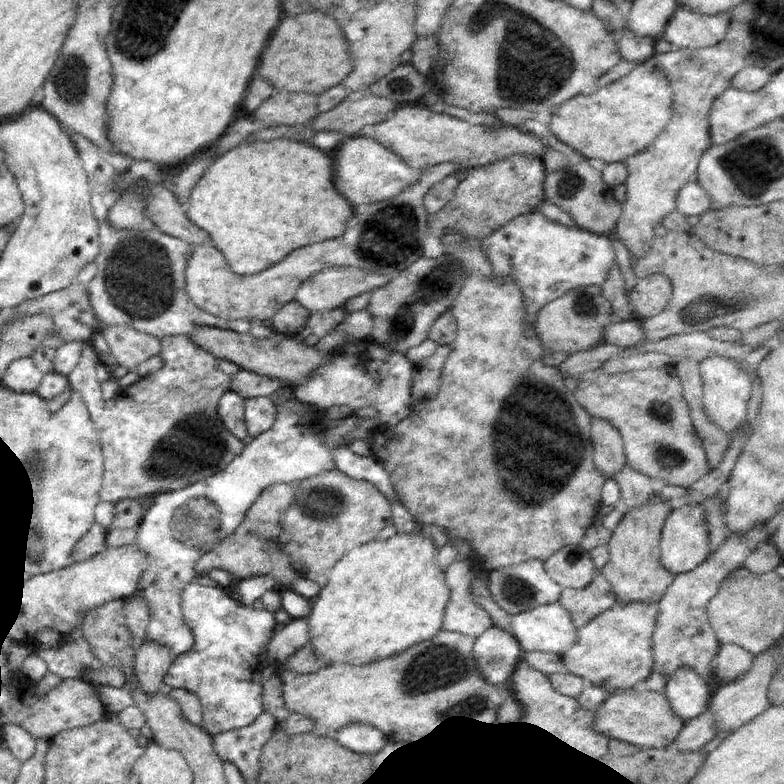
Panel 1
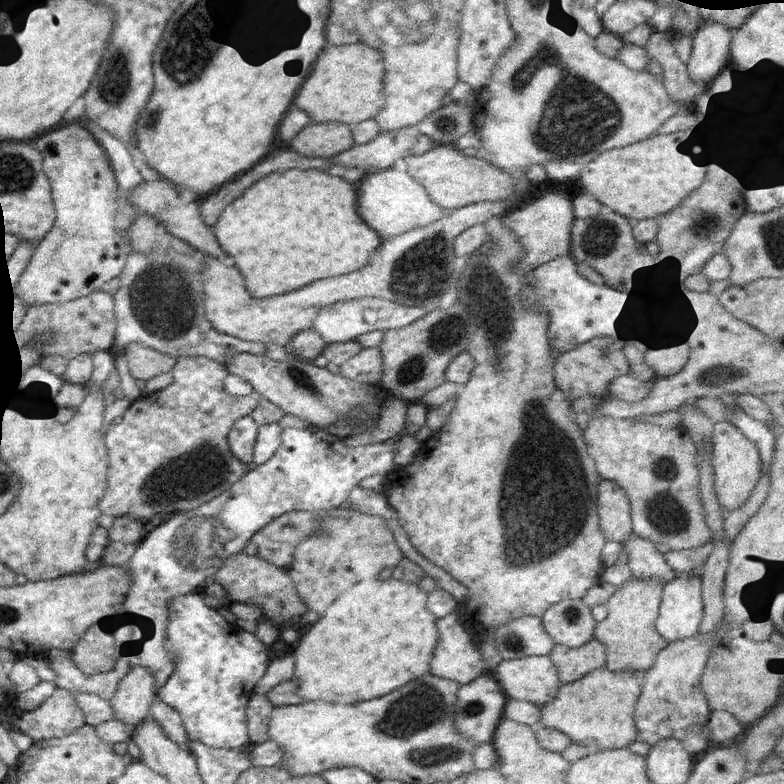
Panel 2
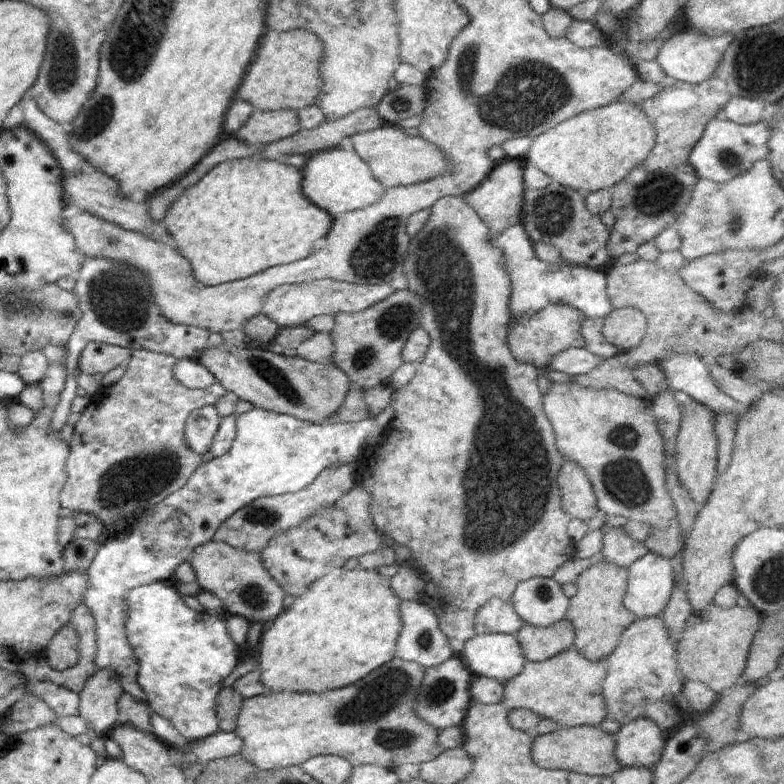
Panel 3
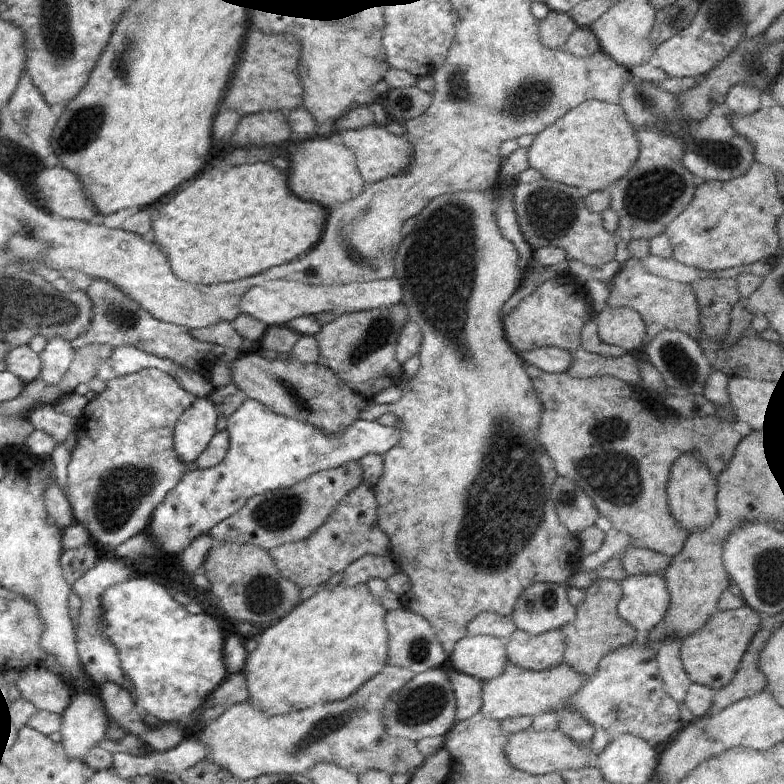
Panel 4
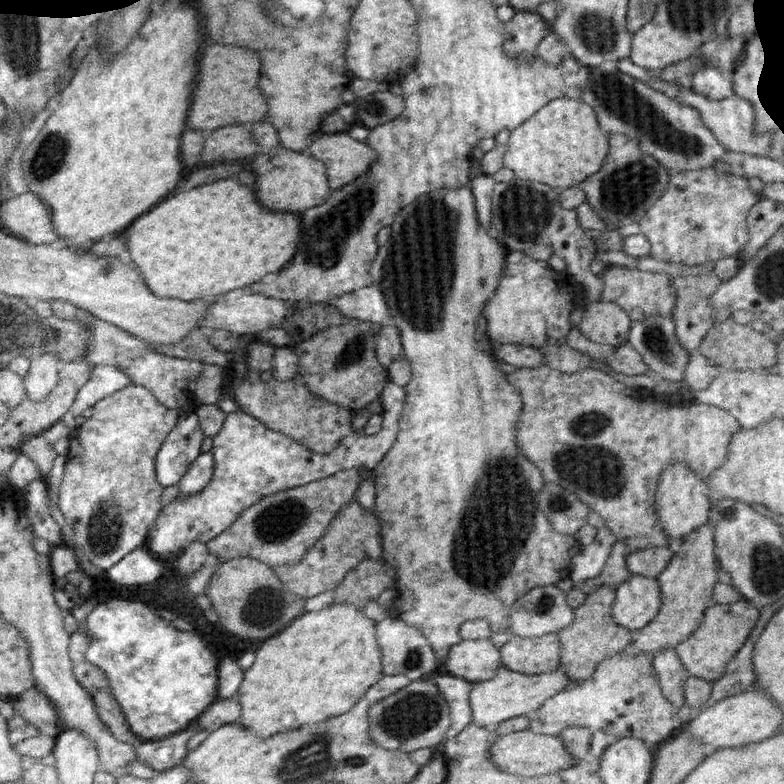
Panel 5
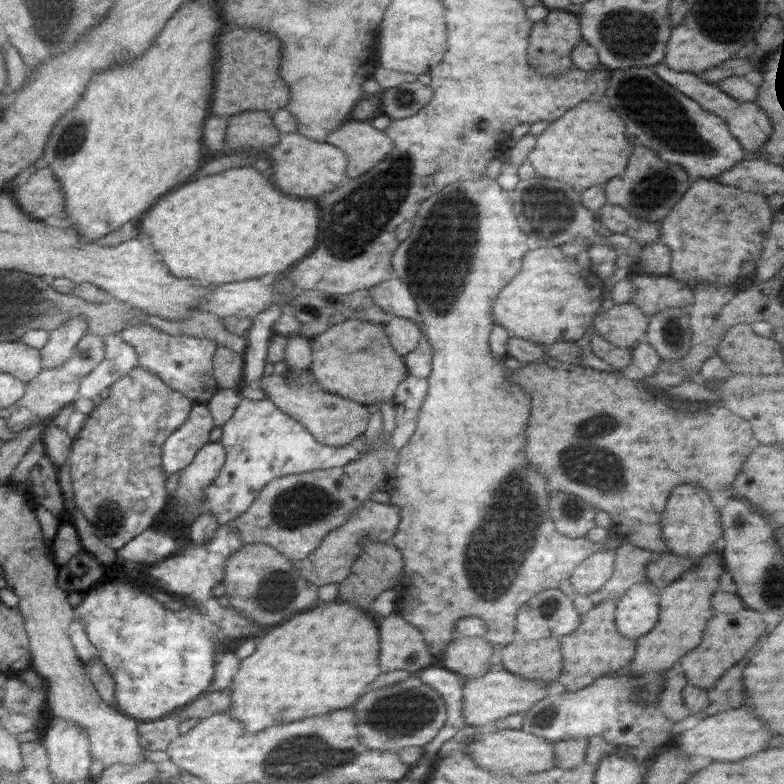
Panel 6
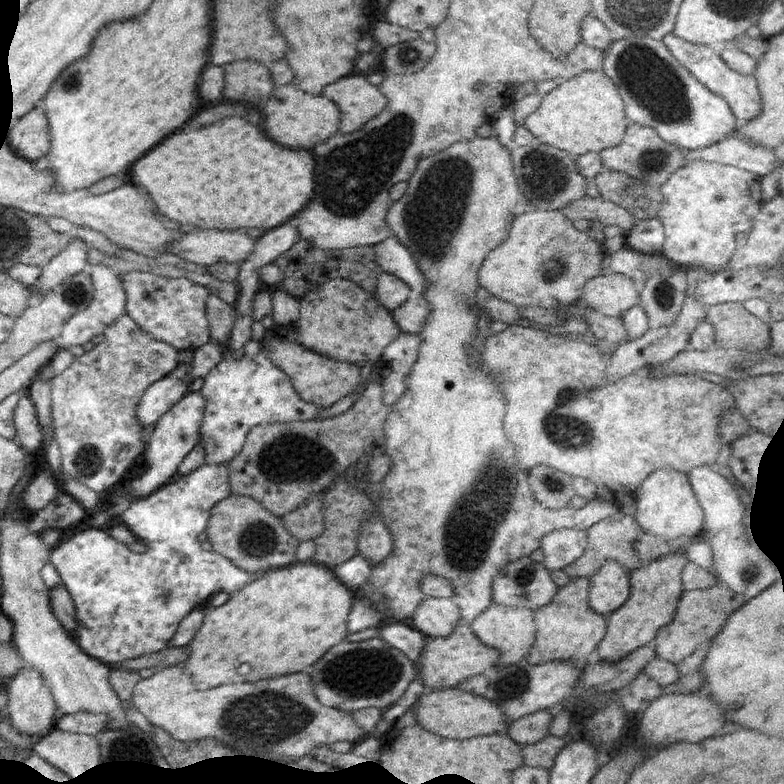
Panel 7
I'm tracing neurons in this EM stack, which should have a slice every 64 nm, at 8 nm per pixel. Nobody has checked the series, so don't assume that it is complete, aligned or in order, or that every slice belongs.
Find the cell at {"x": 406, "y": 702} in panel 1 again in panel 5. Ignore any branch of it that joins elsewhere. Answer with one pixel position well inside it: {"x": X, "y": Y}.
{"x": 232, "y": 763}

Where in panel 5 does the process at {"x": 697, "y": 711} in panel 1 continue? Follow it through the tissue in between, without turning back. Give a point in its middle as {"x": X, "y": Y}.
{"x": 625, "y": 768}

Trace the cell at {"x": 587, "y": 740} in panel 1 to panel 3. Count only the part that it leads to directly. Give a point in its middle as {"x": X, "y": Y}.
{"x": 506, "y": 783}

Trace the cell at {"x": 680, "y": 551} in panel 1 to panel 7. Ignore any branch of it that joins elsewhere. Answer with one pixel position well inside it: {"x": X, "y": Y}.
{"x": 609, "y": 588}

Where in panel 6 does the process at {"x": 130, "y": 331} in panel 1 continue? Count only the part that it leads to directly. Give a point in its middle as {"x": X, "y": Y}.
{"x": 55, "y": 388}

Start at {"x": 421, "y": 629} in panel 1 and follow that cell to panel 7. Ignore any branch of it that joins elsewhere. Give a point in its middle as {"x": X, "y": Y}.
{"x": 281, "y": 625}

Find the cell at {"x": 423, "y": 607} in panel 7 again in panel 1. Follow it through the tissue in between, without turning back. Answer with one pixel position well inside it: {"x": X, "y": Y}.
{"x": 549, "y": 629}

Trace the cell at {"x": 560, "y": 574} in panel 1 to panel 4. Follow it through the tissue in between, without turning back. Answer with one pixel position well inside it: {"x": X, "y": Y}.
{"x": 540, "y": 609}

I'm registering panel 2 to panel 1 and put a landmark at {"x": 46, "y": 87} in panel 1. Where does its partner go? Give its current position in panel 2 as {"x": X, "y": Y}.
{"x": 90, "y": 94}

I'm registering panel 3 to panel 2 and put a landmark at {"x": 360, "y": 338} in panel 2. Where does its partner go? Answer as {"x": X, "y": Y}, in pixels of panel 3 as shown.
{"x": 320, "y": 322}

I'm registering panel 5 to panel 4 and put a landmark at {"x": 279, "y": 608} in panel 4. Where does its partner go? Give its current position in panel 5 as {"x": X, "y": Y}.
{"x": 275, "y": 621}

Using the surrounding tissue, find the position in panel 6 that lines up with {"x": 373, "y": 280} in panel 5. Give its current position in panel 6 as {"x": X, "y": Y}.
{"x": 393, "y": 272}

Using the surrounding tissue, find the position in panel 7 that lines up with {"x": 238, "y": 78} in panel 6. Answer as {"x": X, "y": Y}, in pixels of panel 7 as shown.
{"x": 243, "y": 28}

